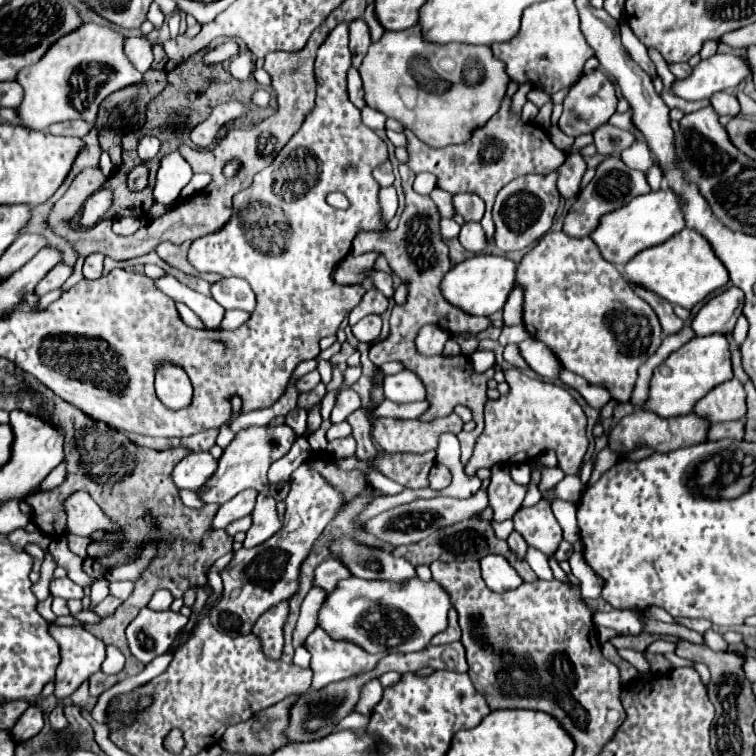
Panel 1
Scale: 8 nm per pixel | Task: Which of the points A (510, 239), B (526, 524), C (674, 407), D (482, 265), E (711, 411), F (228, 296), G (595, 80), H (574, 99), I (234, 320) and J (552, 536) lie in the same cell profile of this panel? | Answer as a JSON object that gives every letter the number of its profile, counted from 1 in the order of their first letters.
{"A":1,"B":2,"C":3,"D":4,"E":5,"F":6,"G":7,"H":7,"I":8,"J":2}

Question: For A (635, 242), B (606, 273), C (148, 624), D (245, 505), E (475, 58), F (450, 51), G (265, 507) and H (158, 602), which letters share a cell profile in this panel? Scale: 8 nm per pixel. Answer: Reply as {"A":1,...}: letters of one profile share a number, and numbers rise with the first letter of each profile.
{"A":1,"B":2,"C":3,"D":4,"E":5,"F":5,"G":6,"H":7}

